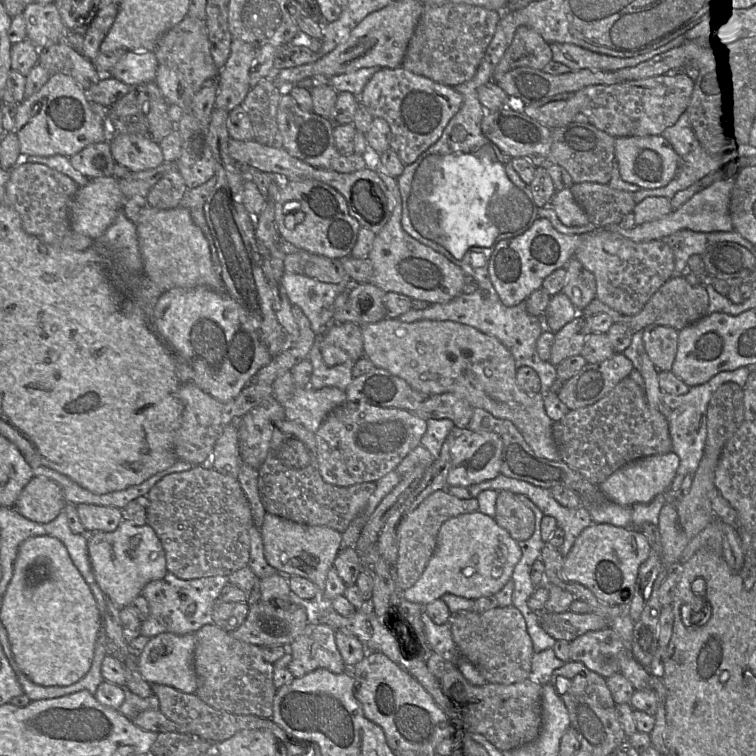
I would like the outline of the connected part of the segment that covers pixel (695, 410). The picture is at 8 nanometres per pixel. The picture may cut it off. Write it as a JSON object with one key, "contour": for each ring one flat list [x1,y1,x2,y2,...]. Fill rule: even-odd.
{"contour":[[642,330,633,333,631,343,624,350,623,354,632,362,634,369,641,373,644,380,643,389,648,404,661,412,667,419,672,441,672,452,679,457,680,461,676,475,664,493,656,495,650,502,636,503,629,506,632,515,632,527,630,528,637,528,640,531,639,528,644,523,657,525,660,510,665,502,674,503,686,491,682,490,682,482,687,476,694,475,703,456,707,437,707,407,712,395,722,384,728,382,736,383,745,388,751,371,748,367,740,367,733,371,723,371,704,384,690,387,689,391,684,395,673,395,664,392,659,386,657,368,645,350]]}

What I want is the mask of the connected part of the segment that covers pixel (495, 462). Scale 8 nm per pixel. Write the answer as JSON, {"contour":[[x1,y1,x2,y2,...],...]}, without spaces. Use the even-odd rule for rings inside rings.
{"contour":[[458,431,450,449,447,487,467,487,497,477,501,468,501,438,493,432]]}

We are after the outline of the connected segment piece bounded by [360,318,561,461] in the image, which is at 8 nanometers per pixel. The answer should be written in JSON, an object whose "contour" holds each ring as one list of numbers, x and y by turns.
{"contour":[[384,318,360,327,364,356,374,367,402,378,426,397,452,393,472,408,481,408,496,418,509,420,535,454,552,461,561,460,552,433,554,422,545,411,544,395,530,394,519,387,515,359,497,338,453,321,406,323,398,318]]}

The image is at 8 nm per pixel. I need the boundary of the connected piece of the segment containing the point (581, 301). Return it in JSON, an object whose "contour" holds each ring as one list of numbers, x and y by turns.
{"contour":[[575,257,569,259,565,269,566,276,562,292,581,312,597,297,595,276]]}

